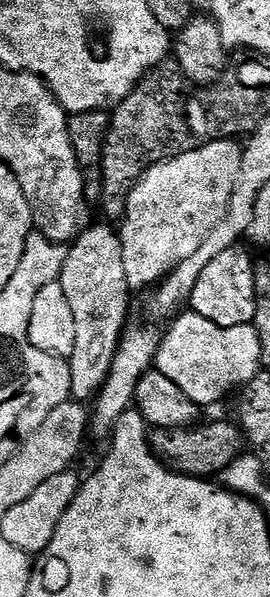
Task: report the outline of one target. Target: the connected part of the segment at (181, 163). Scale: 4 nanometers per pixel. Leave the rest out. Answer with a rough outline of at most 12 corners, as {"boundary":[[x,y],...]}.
{"boundary":[[219,139],[136,182],[126,281],[155,288],[226,213],[244,147]]}

